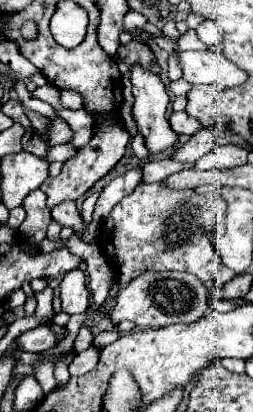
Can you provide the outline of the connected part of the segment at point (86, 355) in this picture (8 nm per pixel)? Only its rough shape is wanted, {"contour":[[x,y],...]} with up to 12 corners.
{"contour":[[89,347],[69,363],[73,377],[85,375],[97,365],[99,349]]}

